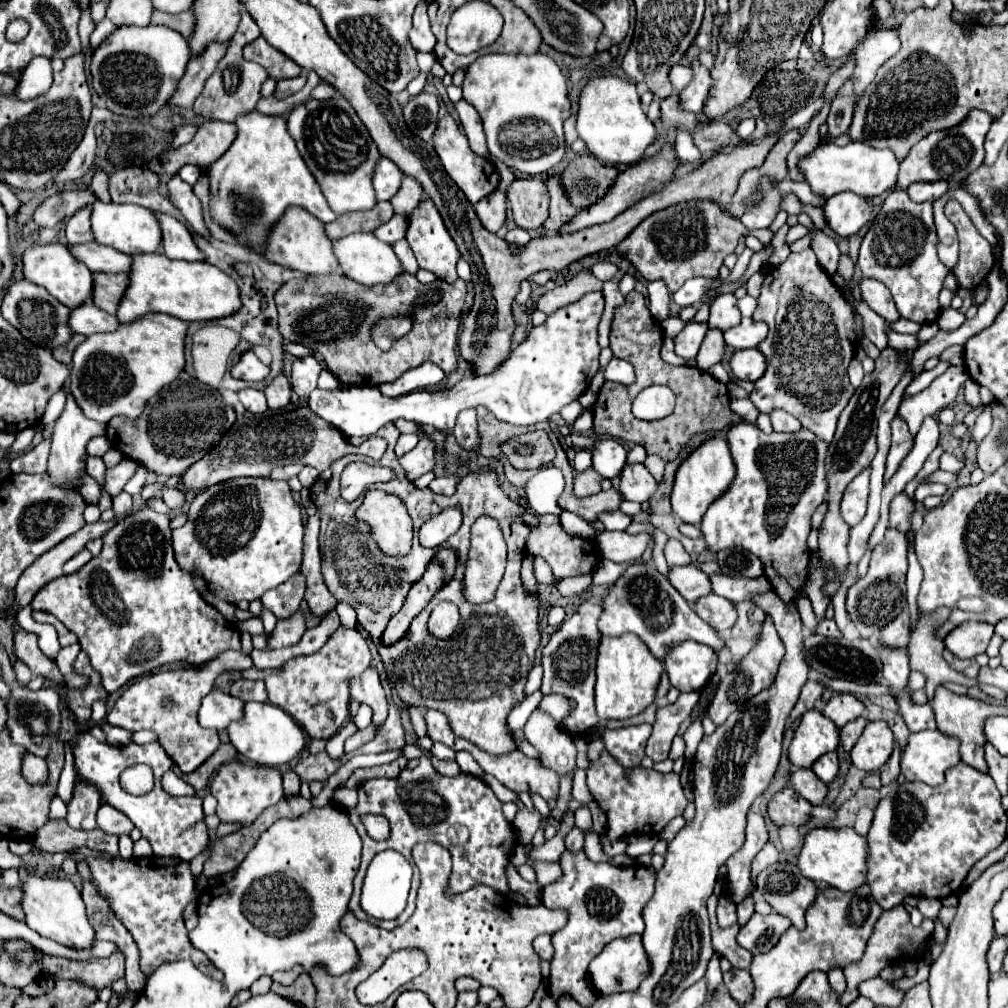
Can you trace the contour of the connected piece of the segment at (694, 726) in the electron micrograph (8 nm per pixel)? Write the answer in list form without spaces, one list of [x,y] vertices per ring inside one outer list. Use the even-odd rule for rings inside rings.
[[[704,710],[704,712],[688,726],[688,730],[682,734],[684,744],[686,744],[686,752],[684,752],[684,760],[686,760],[686,762],[690,762],[690,760],[694,758],[696,748],[698,748],[702,736],[704,736],[704,730],[702,730],[702,718],[704,718],[704,716],[706,716],[706,710]]]

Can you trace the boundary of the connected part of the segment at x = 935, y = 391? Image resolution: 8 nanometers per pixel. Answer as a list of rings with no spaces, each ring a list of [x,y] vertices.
[[[950,366],[938,376],[926,390],[902,400],[898,416],[908,424],[910,432],[916,434],[926,416],[938,414],[942,408],[954,402],[960,386],[968,380],[966,366]]]

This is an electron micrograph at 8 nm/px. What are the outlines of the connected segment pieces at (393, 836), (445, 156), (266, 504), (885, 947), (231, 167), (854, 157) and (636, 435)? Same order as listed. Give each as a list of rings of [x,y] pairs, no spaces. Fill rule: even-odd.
[[[418,758],[410,760],[410,764],[400,772],[400,776],[384,780],[368,780],[358,788],[360,802],[354,810],[350,810],[350,820],[356,826],[364,848],[362,848],[362,864],[354,878],[354,894],[350,900],[350,910],[354,914],[362,912],[360,908],[360,890],[362,890],[362,878],[366,874],[368,864],[372,858],[382,850],[396,850],[412,860],[412,846],[418,842],[438,842],[446,846],[452,852],[454,868],[450,876],[448,890],[454,892],[466,892],[478,884],[494,888],[498,894],[508,896],[510,886],[506,878],[506,866],[510,862],[510,854],[518,842],[514,826],[504,818],[502,814],[502,802],[494,796],[492,788],[470,774],[458,774],[456,778],[440,776],[432,764],[430,758]],[[364,814],[380,814],[388,818],[390,822],[390,838],[384,842],[374,842],[368,832],[362,828],[362,816]]]
[[[444,116],[440,122],[438,122],[438,128],[436,128],[436,134],[434,134],[434,150],[438,152],[440,160],[442,160],[442,166],[444,170],[448,172],[448,176],[456,182],[456,186],[466,194],[468,202],[470,204],[476,204],[478,200],[482,200],[484,196],[492,194],[496,188],[498,188],[498,174],[496,174],[496,168],[488,162],[488,160],[482,160],[480,156],[476,156],[472,150],[470,150],[470,144],[468,144],[468,138],[460,132],[458,124],[454,122],[452,116]]]
[[[232,478],[210,486],[194,498],[190,504],[188,522],[172,532],[172,546],[176,562],[182,566],[182,570],[200,572],[212,594],[236,604],[240,600],[254,600],[300,572],[302,536],[304,524],[300,506],[288,488],[288,482],[270,478]]]
[[[902,906],[892,908],[892,910],[888,910],[888,912],[882,912],[882,916],[878,918],[878,922],[876,922],[876,926],[874,926],[874,932],[872,932],[872,936],[870,936],[870,940],[868,940],[868,948],[866,948],[862,960],[844,968],[844,976],[846,976],[848,988],[846,988],[846,992],[842,994],[840,1004],[848,1006],[850,1002],[854,1002],[854,1000],[860,996],[860,994],[858,994],[858,984],[860,984],[860,982],[864,982],[864,980],[868,980],[868,978],[876,978],[876,976],[882,972],[882,968],[886,968],[888,964],[892,964],[892,962],[896,962],[896,960],[900,960],[900,958],[908,960],[912,950],[918,950],[918,948],[924,950],[924,948],[930,944],[932,932],[934,932],[934,920],[924,918],[922,926],[916,928],[916,926],[910,924],[910,914],[908,914]]]
[[[252,110],[236,120],[236,128],[238,136],[234,144],[208,168],[210,216],[216,224],[220,224],[220,228],[234,234],[240,244],[256,252],[264,252],[270,230],[284,214],[288,204],[306,208],[324,224],[334,222],[336,214],[330,210],[318,182],[304,164],[282,116],[266,116]]]
[[[852,142],[848,146],[826,144],[826,146],[818,146],[812,154],[806,154],[800,158],[800,168],[806,176],[806,182],[812,186],[816,194],[822,194],[826,198],[846,190],[862,198],[880,196],[882,192],[892,190],[896,186],[898,166],[900,162],[892,150],[872,148],[866,142]]]
[[[632,290],[626,296],[626,302],[622,308],[616,310],[616,318],[612,324],[612,336],[610,336],[610,348],[614,356],[628,360],[636,370],[636,382],[632,386],[622,386],[616,382],[604,382],[604,386],[598,392],[596,404],[594,404],[594,432],[598,436],[612,436],[620,438],[624,442],[636,442],[646,448],[648,454],[656,454],[662,460],[670,462],[676,460],[682,448],[702,432],[716,432],[730,428],[734,424],[744,422],[738,414],[730,410],[730,396],[728,388],[718,382],[708,372],[702,372],[698,368],[686,368],[686,366],[672,366],[660,358],[662,348],[662,326],[660,322],[648,312],[646,300],[638,290]],[[652,384],[666,384],[676,394],[676,408],[670,416],[656,422],[638,420],[632,414],[632,400],[638,396],[640,390]]]

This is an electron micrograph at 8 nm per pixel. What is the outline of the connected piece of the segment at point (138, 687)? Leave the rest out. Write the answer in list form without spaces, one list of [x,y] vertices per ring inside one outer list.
[[[226,650],[224,654],[220,654],[220,658],[212,658],[212,662],[204,662],[204,666],[182,664],[174,668],[162,668],[158,672],[146,674],[136,682],[132,682],[116,700],[106,720],[112,726],[120,726],[130,732],[154,730],[159,736],[160,743],[166,748],[167,754],[174,758],[174,763],[184,774],[190,774],[204,760],[208,760],[220,744],[216,730],[202,728],[198,724],[198,708],[202,698],[212,690],[214,680],[220,674],[232,670],[248,670],[248,668],[252,668],[252,658],[234,650]]]

